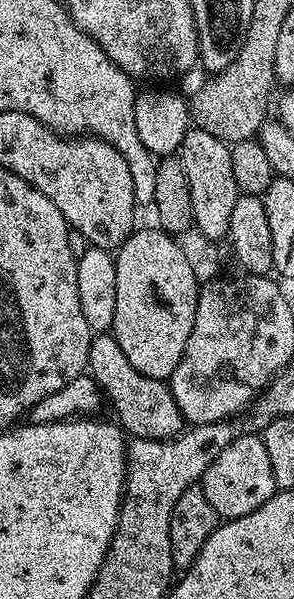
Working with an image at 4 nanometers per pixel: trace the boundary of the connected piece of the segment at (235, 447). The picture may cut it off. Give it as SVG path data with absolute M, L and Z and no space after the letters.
M245 432L218 455L218 460L206 468L202 479L206 500L210 500L214 512L227 520L246 516L254 508L262 508L270 500L277 488L274 484L274 468L270 468L270 455L266 453L263 437L256 432Z

